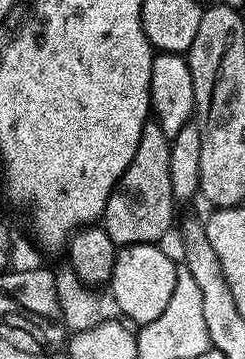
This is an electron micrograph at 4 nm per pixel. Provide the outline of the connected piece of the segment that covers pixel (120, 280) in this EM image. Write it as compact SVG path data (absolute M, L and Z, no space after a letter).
M146 242L124 246L116 253L109 291L116 297L122 317L128 323L142 324L157 320L157 316L161 316L161 312L165 312L169 305L169 296L173 296L173 284L177 282L177 262L163 248L162 245Z

